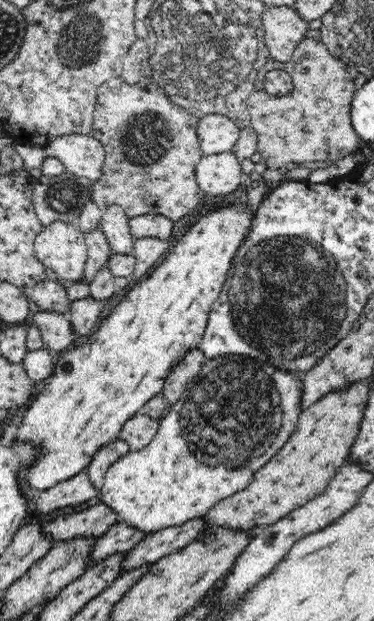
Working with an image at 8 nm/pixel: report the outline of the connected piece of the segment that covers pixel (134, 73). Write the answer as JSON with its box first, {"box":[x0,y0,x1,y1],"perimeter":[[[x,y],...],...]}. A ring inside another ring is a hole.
{"box":[122,24,157,84],"perimeter":[[[146,24],[148,31],[148,37],[141,38],[138,37],[131,48],[127,51],[126,56],[123,58],[123,71],[122,78],[127,82],[127,84],[136,84],[138,83],[140,77],[144,73],[150,73],[151,65],[149,64],[149,55],[147,54],[148,49],[153,46],[153,42],[157,40],[153,36],[153,30],[149,28]]]}

